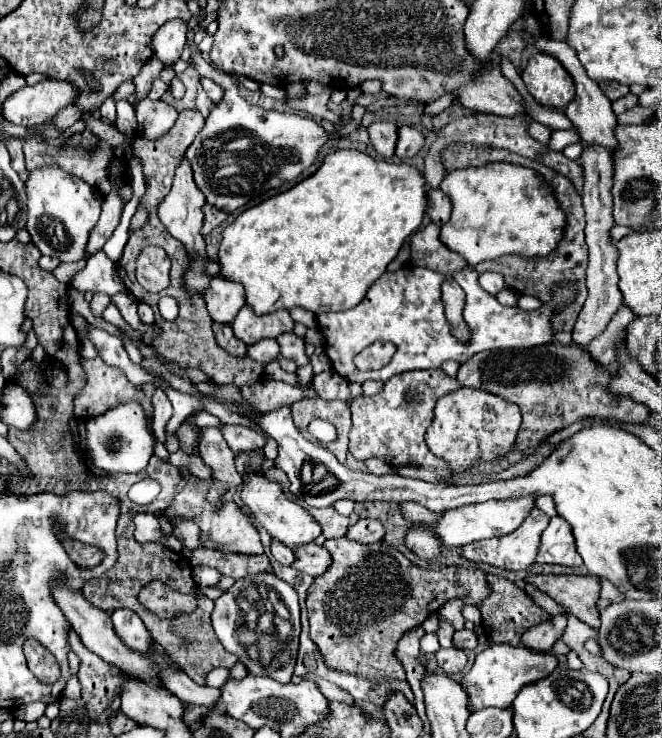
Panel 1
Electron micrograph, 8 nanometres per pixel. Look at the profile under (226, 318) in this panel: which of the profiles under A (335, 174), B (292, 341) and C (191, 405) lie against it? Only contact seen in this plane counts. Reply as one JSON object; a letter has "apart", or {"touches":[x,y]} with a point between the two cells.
{"A":{"touches":[234,282]},"B":"apart","C":"apart"}

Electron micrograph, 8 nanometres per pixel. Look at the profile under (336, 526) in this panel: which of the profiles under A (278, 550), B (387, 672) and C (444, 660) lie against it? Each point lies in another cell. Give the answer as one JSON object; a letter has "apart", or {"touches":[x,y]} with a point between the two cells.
{"A":"apart","B":{"touches":[336,537]},"C":"apart"}

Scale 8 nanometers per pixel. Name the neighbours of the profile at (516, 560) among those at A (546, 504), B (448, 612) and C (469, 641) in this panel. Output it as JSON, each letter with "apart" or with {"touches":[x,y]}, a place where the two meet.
{"A":{"touches":[542,511]},"B":"apart","C":"apart"}

